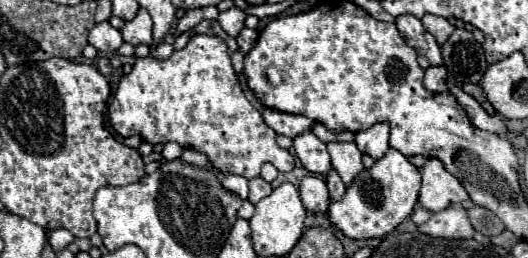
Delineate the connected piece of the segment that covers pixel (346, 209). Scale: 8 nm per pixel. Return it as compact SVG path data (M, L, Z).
M389 149L371 169L363 169L345 189L341 201L331 201L327 217L351 239L373 239L391 233L415 209L421 187L421 173L397 149Z

